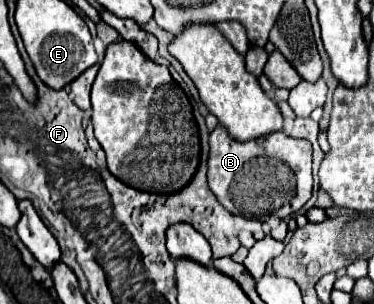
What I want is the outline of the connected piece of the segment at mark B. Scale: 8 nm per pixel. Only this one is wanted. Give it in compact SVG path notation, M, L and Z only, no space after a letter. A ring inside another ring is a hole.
M216 126L214 132L210 134L210 154L208 154L208 186L210 190L216 194L218 202L226 208L232 210L232 214L240 214L244 218L256 218L256 220L264 220L270 216L276 218L288 218L294 212L298 212L312 196L312 144L308 140L296 140L286 136L284 132L276 132L270 134L266 138L258 138L258 140L250 140L250 142L236 142L228 136L228 132L222 126ZM278 164L288 164L292 174L280 174L282 178L274 178ZM254 178L258 180L272 180L262 194L252 194L248 188L248 182L252 182Z

